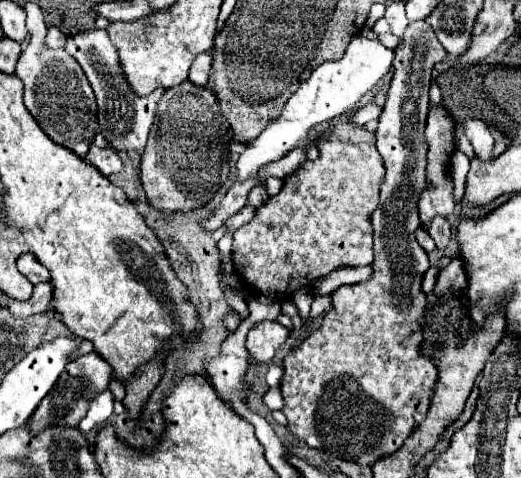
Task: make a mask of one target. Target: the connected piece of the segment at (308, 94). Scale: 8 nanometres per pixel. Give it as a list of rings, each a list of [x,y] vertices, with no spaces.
[[[358,35],[352,39],[342,59],[326,61],[318,65],[312,71],[312,75],[298,87],[298,91],[288,99],[282,115],[276,121],[272,121],[256,137],[256,141],[240,155],[238,165],[236,165],[238,169],[236,181],[244,181],[252,177],[262,165],[284,157],[288,151],[298,147],[300,141],[308,137],[308,131],[312,127],[324,121],[342,117],[342,115],[350,115],[356,109],[362,95],[366,95],[378,83],[378,79],[382,79],[382,75],[390,71],[392,59],[394,59],[394,51],[386,49],[380,41],[372,41],[368,37]]]

